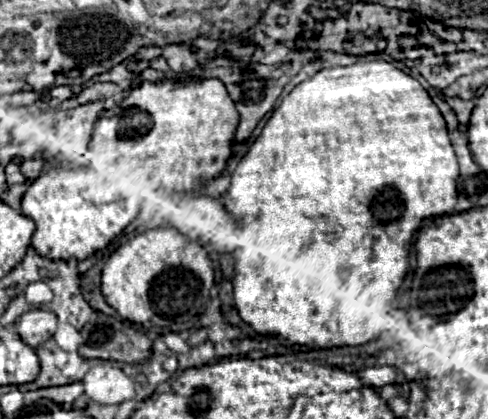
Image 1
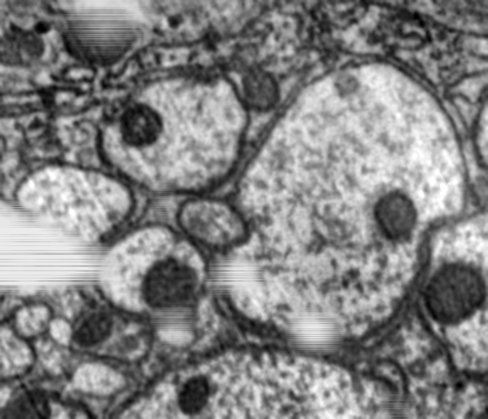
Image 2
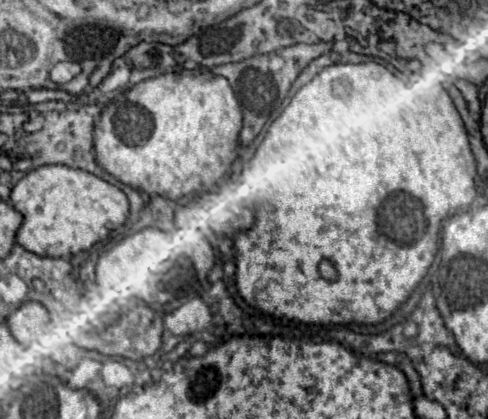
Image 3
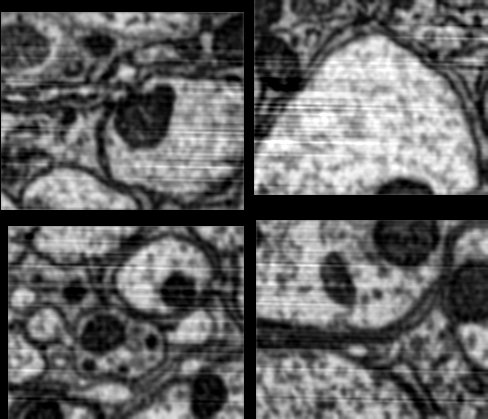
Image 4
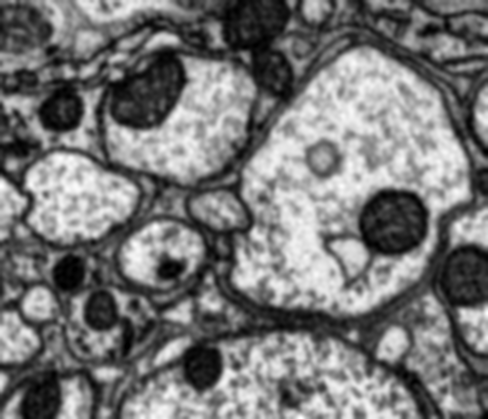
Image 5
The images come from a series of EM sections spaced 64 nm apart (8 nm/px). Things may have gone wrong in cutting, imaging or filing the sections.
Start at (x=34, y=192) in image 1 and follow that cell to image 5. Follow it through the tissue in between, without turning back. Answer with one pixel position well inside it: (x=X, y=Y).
(x=75, y=202)

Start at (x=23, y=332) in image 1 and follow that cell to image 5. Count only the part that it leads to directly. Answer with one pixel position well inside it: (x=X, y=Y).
(x=39, y=305)

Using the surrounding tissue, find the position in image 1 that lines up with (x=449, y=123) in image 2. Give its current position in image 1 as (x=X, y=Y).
(x=442, y=118)

